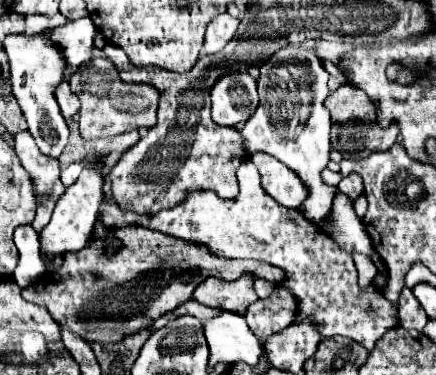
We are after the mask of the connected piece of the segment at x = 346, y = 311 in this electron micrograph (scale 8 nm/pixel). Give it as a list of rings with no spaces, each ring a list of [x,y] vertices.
[[[245,160],[237,168],[237,176],[239,176],[239,194],[233,200],[223,200],[211,190],[193,190],[177,206],[173,206],[169,210],[161,210],[155,216],[141,216],[141,214],[135,214],[135,212],[121,210],[115,204],[115,200],[103,198],[97,216],[99,216],[99,220],[103,222],[105,228],[143,226],[143,228],[157,230],[157,232],[161,232],[165,236],[171,236],[171,238],[181,238],[181,240],[205,246],[213,256],[223,258],[223,260],[247,258],[247,260],[257,260],[257,262],[277,266],[277,268],[281,268],[285,272],[285,278],[279,282],[279,286],[287,288],[293,294],[293,298],[297,300],[297,318],[313,320],[323,338],[347,336],[347,338],[359,342],[361,346],[365,346],[371,352],[375,342],[387,330],[391,330],[391,328],[395,328],[399,324],[397,306],[393,302],[389,302],[377,286],[369,286],[365,290],[359,288],[357,270],[353,266],[351,254],[341,250],[339,244],[331,236],[327,236],[321,228],[313,228],[313,224],[307,224],[305,216],[301,216],[299,210],[289,210],[289,208],[277,204],[271,196],[265,196],[265,192],[261,190],[259,172],[257,172],[257,168],[255,168],[255,164],[251,160]]]

